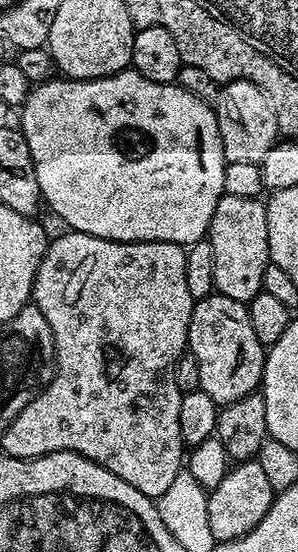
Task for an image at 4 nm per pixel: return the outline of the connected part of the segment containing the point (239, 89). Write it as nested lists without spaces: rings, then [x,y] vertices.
[[[236,79],[233,83],[223,84],[214,110],[218,121],[218,133],[222,137],[225,163],[250,161],[259,164],[278,141],[276,114],[272,102],[262,89],[258,89],[258,85],[250,81]]]

